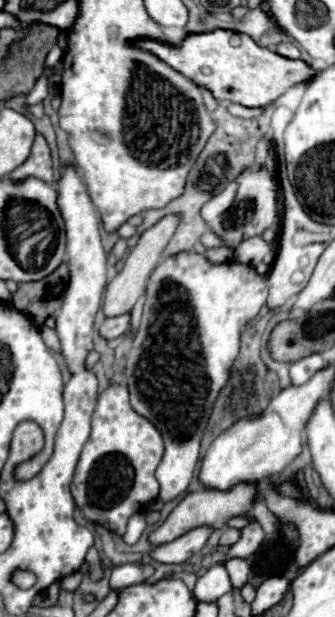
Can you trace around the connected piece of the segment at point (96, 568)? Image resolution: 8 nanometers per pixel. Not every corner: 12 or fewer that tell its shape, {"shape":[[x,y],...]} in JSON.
{"shape":[[92,546],[86,554],[90,580],[104,576],[98,550]]}

